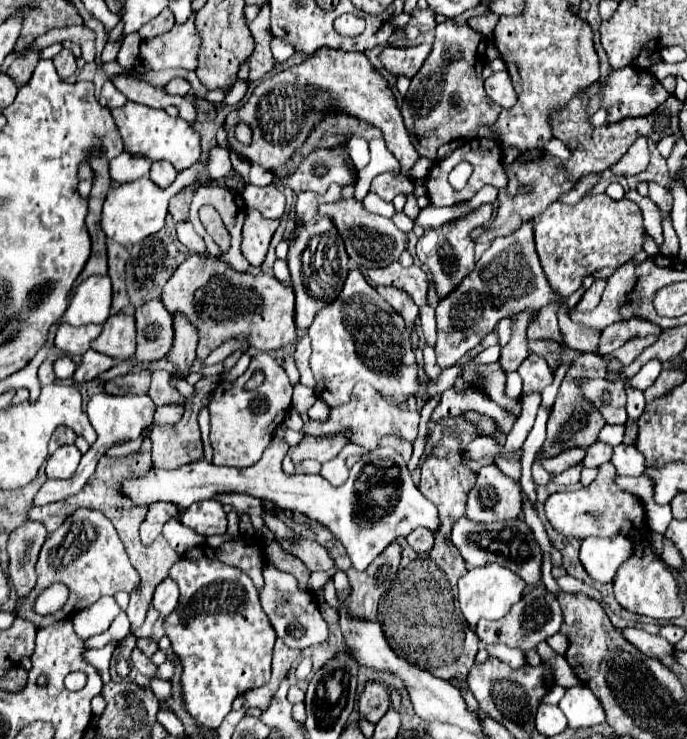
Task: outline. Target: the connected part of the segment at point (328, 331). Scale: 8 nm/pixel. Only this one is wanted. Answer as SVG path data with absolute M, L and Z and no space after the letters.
M352 270L346 278L342 294L334 304L326 306L308 330L312 338L310 368L316 378L316 396L330 406L350 400L356 382L370 382L384 398L404 406L408 396L418 388L416 360L410 348L410 332L400 314L366 282L360 270Z

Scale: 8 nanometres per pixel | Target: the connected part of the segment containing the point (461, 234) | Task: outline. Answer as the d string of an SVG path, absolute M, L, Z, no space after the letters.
M482 206L482 210L478 210L478 214L470 214L470 218L462 218L462 222L450 222L450 226L425 230L418 238L416 256L428 268L438 300L444 300L450 292L454 292L462 284L462 280L474 270L474 242L470 238L470 230L476 226L484 226L490 216L492 206Z

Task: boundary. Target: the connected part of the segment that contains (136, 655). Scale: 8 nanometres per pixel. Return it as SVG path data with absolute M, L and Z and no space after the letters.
M135 647L131 653L132 664L142 672L142 674L148 674L149 677L153 677L156 674L157 666L150 660L150 658L146 658L138 647Z

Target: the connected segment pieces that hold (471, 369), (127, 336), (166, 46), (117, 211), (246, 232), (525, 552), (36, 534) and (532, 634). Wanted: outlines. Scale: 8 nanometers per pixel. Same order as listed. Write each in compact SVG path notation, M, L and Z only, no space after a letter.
M462 364L462 378L466 384L480 388L490 400L494 400L500 408L510 412L512 416L520 416L520 400L506 398L506 372L496 364Z
M114 314L104 322L104 330L98 340L90 344L92 350L116 360L126 360L136 350L136 324L130 314Z
M194 14L186 24L176 24L170 32L144 40L140 44L140 58L150 64L152 70L184 68L196 70L198 62L198 34L194 30Z
M186 170L178 176L178 180L162 190L158 186L154 186L154 182L150 182L148 178L140 178L140 180L134 180L134 182L128 182L128 184L120 184L118 188L110 190L108 196L106 196L106 202L104 202L104 208L102 208L102 230L108 238L112 238L114 242L122 244L122 246L132 246L132 244L138 244L142 242L146 236L150 234L156 234L162 226L164 226L164 220L166 220L166 214L168 214L168 202L170 198L184 186L188 184L192 178L194 178L196 172L192 170Z
M258 210L246 212L240 252L252 266L256 268L262 266L268 252L268 244L276 228L278 228L278 220L268 220Z
M466 516L458 518L452 526L452 544L460 550L462 558L466 560L468 568L488 566L488 564L500 564L504 568L510 568L516 572L526 584L538 584L540 582L540 562L542 562L542 550L538 542L534 540L532 530L526 526L524 520L508 520L508 522L492 522L492 524L478 524L468 520Z
M26 520L24 526L16 528L8 540L8 576L18 598L26 598L36 586L34 564L38 560L42 542L46 540L46 528L38 522Z
M538 584L504 618L478 622L476 634L486 644L506 644L506 646L516 646L526 652L530 648L536 648L542 640L556 634L560 630L560 624L562 624L562 610L560 610L556 596L550 594L542 584Z

